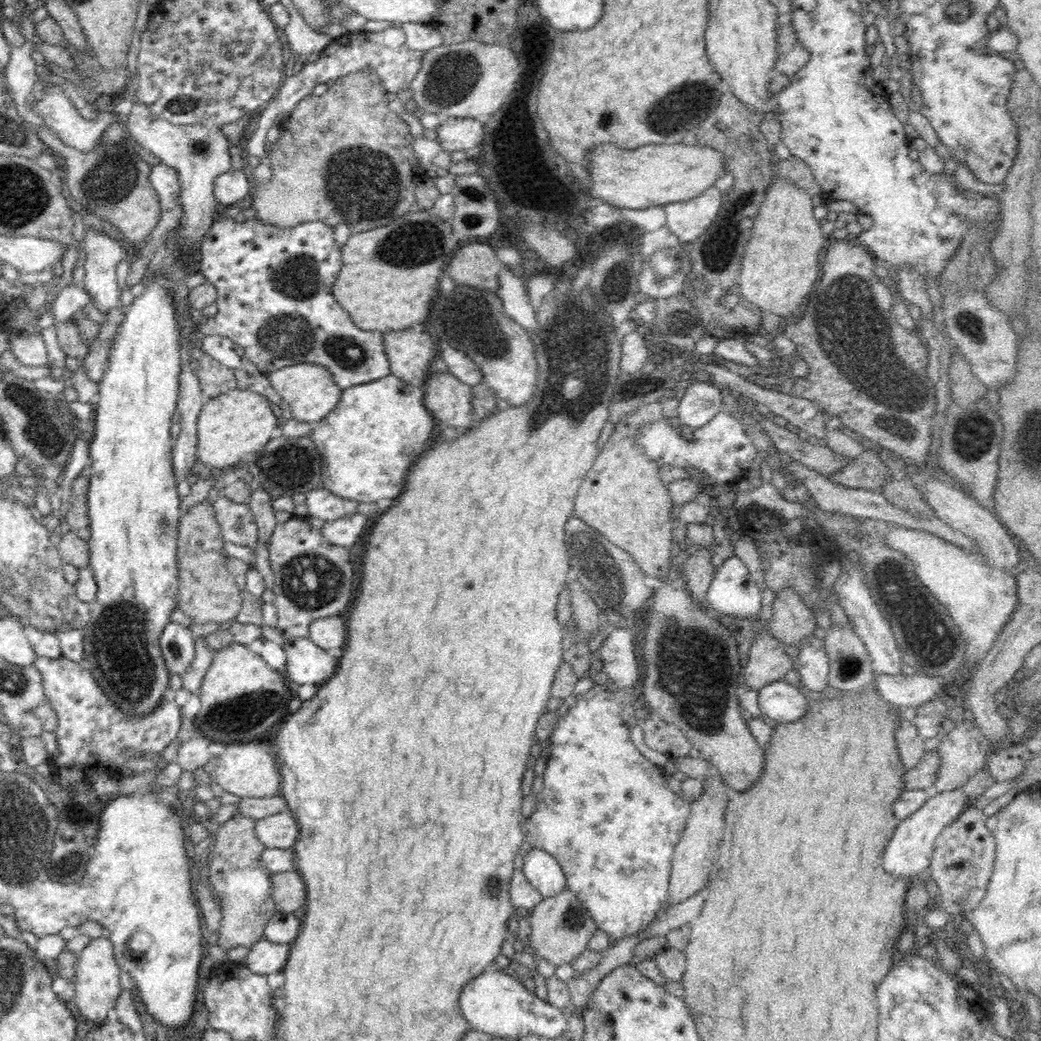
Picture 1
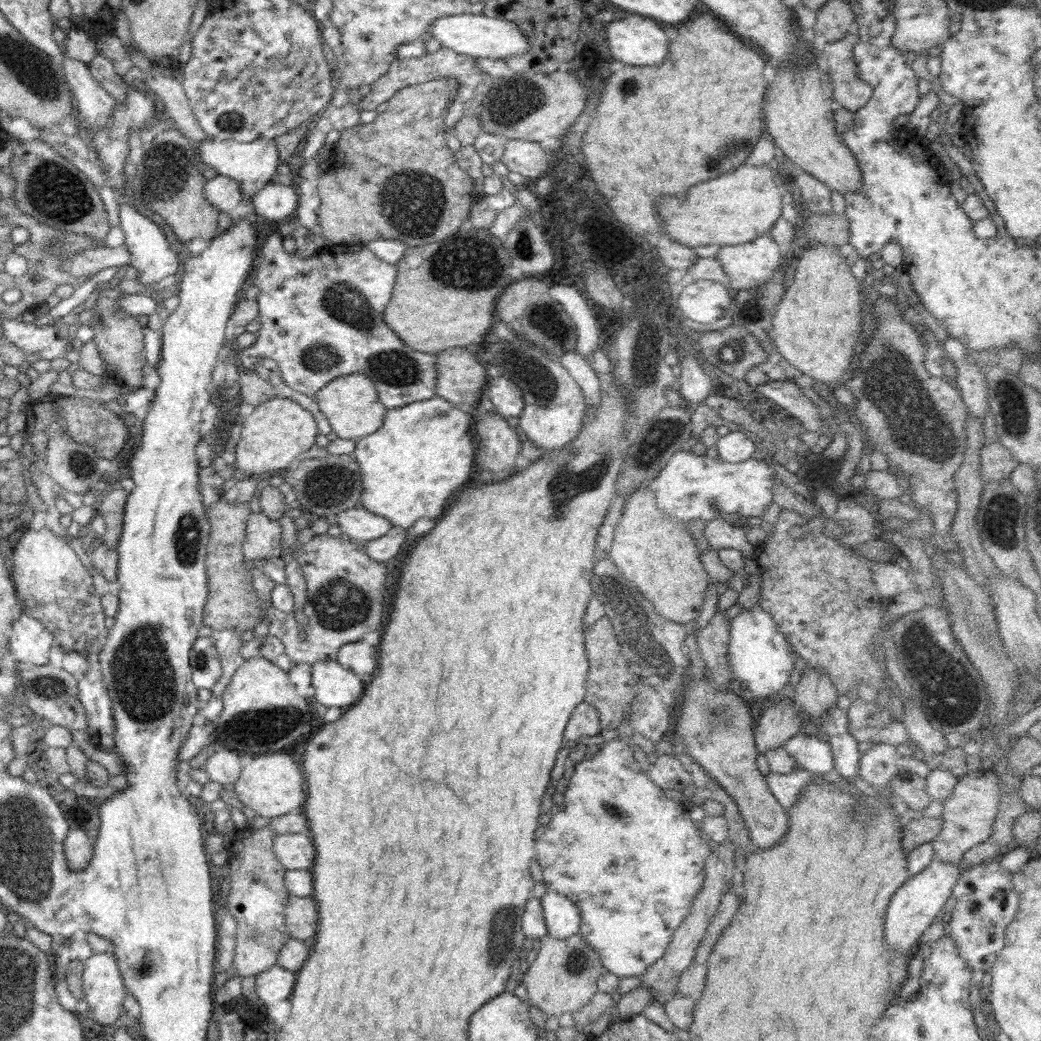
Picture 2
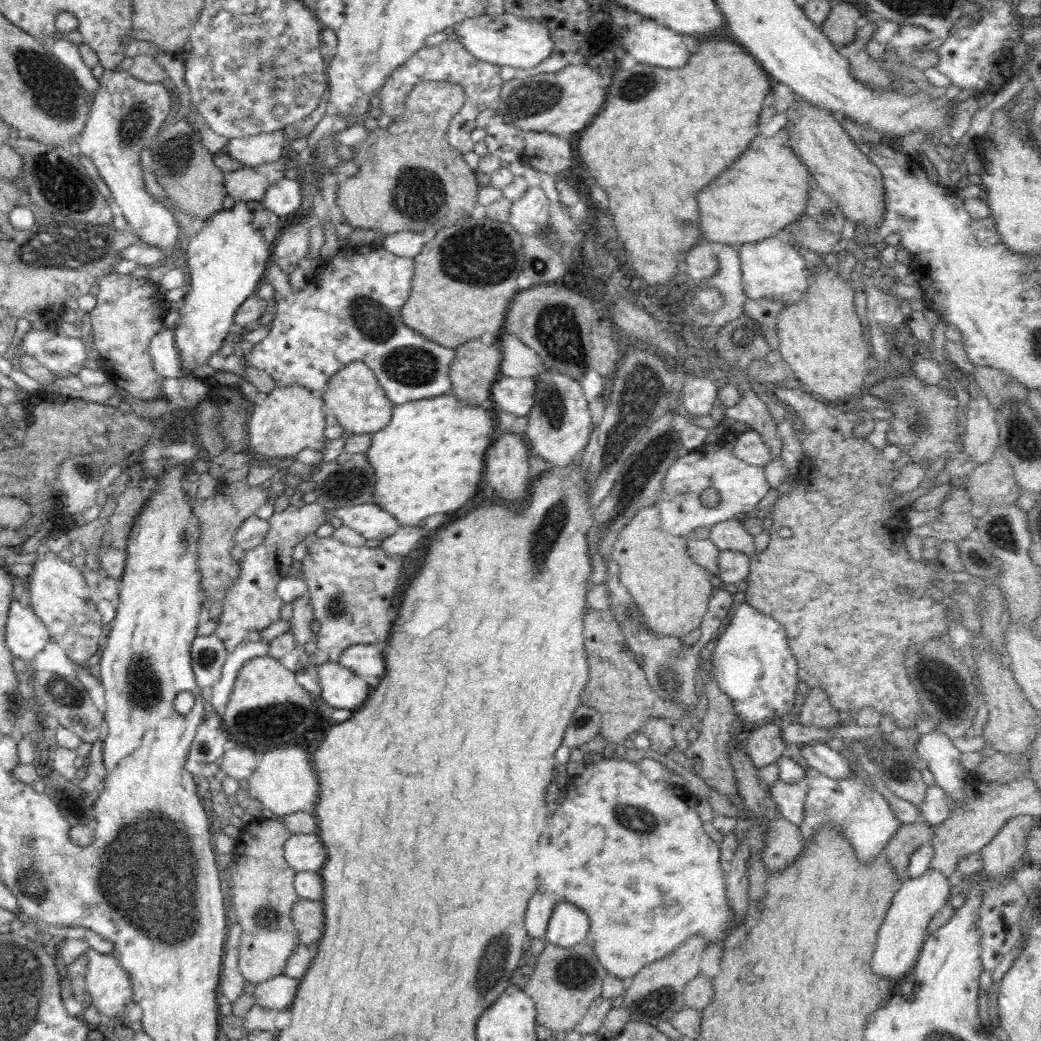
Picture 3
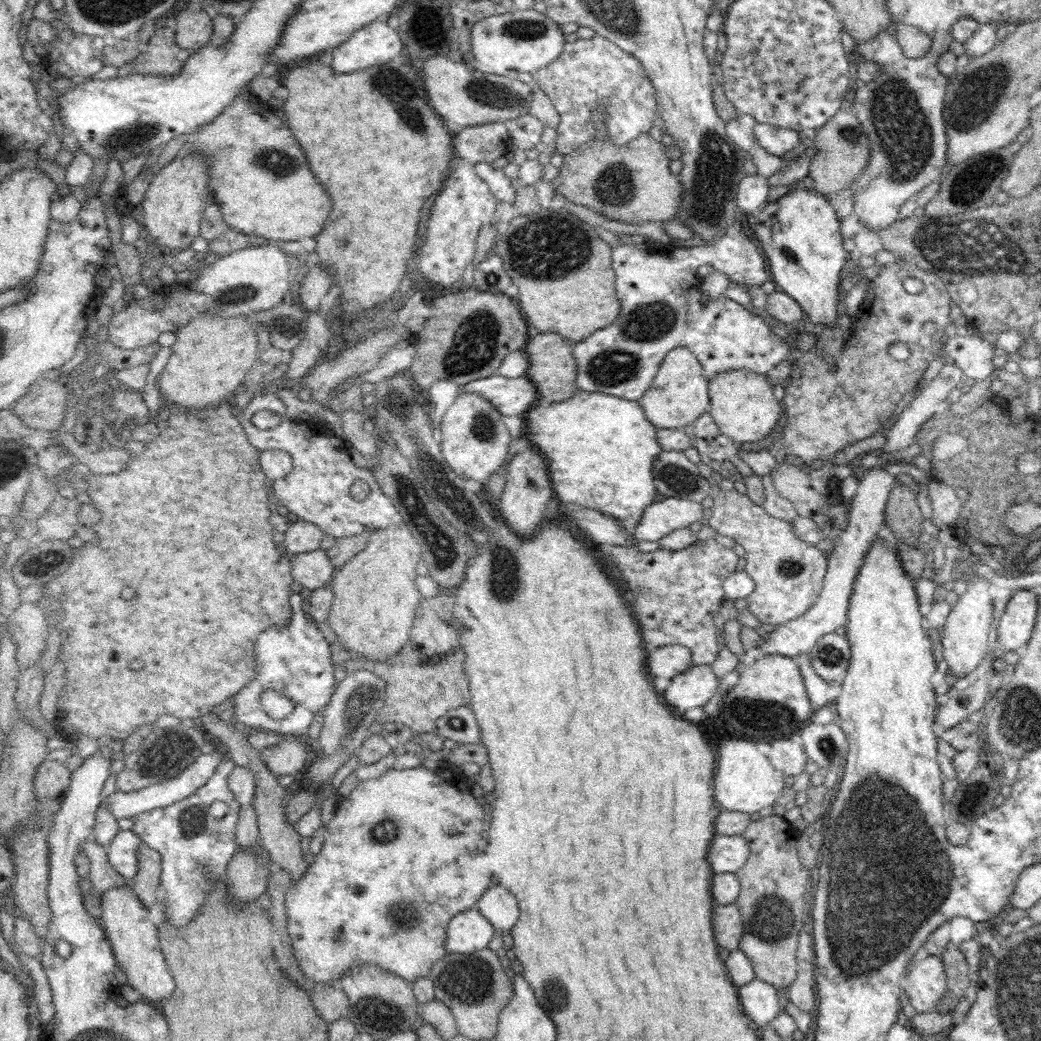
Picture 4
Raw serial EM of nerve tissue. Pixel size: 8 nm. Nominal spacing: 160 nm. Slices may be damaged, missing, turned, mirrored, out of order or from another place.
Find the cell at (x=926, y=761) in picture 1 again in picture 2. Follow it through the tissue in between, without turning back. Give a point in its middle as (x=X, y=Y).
(x=922, y=830)

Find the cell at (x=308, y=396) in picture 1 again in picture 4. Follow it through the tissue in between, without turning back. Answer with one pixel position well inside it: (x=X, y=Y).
(x=679, y=395)

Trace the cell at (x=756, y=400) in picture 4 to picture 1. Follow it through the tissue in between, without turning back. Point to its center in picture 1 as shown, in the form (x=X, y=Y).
(x=232, y=428)

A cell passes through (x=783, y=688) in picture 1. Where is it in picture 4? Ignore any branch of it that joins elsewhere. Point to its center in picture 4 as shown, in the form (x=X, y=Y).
(x=122, y=805)

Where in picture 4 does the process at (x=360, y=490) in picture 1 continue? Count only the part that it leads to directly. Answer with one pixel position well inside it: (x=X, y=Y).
(x=602, y=449)

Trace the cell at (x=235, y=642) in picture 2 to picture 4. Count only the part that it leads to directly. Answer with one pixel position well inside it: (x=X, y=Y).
(x=788, y=574)

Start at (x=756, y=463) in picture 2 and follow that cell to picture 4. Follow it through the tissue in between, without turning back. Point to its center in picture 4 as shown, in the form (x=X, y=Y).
(x=316, y=490)

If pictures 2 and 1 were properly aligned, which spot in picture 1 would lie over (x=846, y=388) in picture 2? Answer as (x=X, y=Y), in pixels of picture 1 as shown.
(x=812, y=342)

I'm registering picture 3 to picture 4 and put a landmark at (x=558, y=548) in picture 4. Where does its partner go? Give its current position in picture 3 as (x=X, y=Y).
(x=482, y=548)

